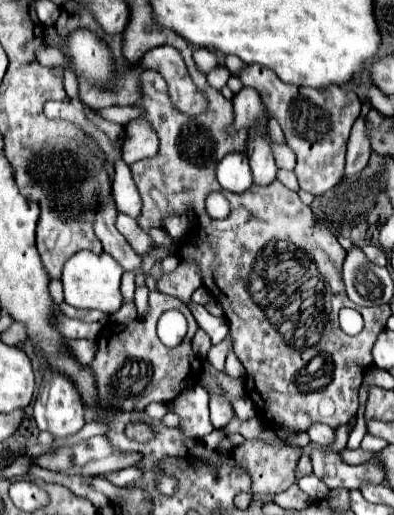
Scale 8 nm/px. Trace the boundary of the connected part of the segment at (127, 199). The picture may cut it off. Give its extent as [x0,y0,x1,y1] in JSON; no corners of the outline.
[113,157,141,217]

